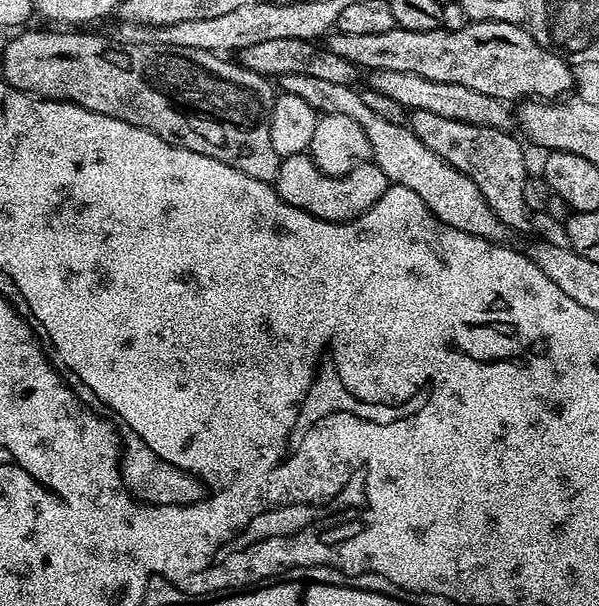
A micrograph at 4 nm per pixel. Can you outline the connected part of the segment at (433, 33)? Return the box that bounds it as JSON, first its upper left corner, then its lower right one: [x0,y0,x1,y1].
[324,21,575,103]

